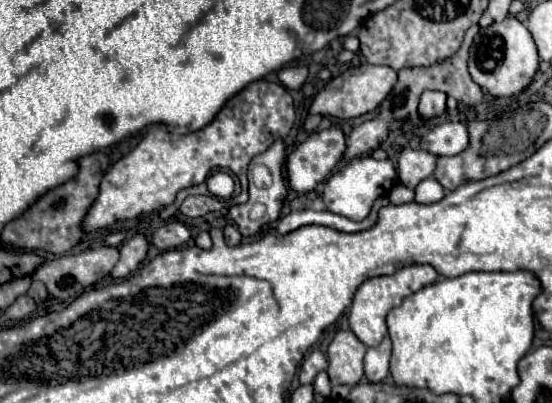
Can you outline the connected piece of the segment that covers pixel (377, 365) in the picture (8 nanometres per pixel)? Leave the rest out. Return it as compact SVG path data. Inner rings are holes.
M384 337L380 345L370 347L366 351L366 359L364 359L364 373L366 379L372 383L384 381L388 377L388 363L390 363L390 351L392 351L392 343L390 337Z

